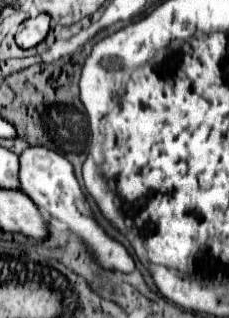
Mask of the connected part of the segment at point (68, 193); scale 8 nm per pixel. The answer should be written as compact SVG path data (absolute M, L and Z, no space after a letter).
M29 147L27 151L23 151L19 155L19 161L21 161L21 171L19 171L21 189L33 199L33 203L39 209L43 209L43 211L51 213L51 217L67 223L69 229L73 233L77 233L87 243L87 247L95 253L101 267L119 269L123 273L135 271L135 259L131 257L131 253L119 241L109 237L105 233L105 229L97 223L95 213L93 213L87 197L83 195L81 183L75 177L73 165L65 157L61 157L59 153L55 153L51 149L45 149L45 147Z

